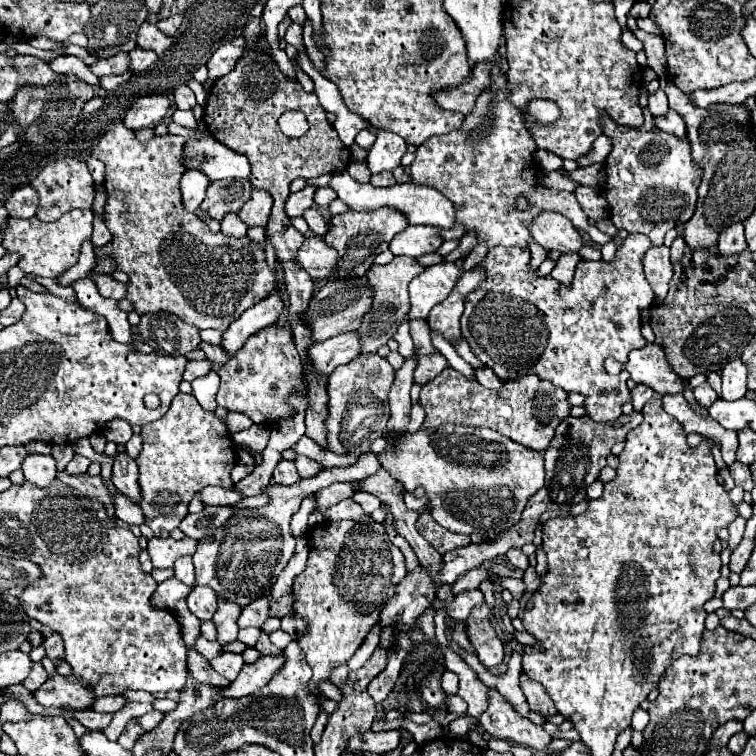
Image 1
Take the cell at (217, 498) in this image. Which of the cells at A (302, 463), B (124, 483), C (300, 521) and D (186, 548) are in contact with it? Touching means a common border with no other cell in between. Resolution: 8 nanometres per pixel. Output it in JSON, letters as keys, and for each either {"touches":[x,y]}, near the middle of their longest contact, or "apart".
{"A":"apart","B":"apart","C":"apart","D":"apart"}

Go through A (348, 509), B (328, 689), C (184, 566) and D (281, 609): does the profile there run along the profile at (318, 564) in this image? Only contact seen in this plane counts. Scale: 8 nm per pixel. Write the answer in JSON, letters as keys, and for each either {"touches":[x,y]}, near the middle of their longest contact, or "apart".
{"A":{"touches":[346,519]},"B":{"touches":[321,692]},"C":"apart","D":{"touches":[291,602]}}

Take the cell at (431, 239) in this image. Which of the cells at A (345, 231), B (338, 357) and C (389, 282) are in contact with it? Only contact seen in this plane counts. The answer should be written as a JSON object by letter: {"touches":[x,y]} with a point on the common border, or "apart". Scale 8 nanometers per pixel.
{"A":{"touches":[395,235]},"B":"apart","C":{"touches":[406,256]}}

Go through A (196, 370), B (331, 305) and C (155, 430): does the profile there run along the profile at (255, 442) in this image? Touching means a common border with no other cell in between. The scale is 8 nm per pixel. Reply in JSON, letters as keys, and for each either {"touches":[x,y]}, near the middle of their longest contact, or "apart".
{"A":"apart","B":"apart","C":{"touches":[232,440]}}

